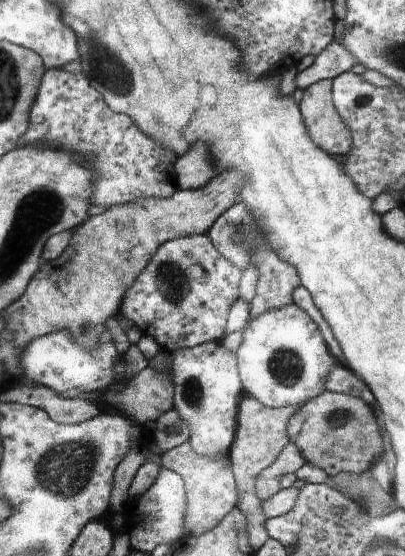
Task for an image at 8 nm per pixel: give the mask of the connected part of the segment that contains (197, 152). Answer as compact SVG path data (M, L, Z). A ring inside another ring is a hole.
M203 144L197 145L177 162L178 178L183 190L202 188L214 175L208 160L208 151Z

